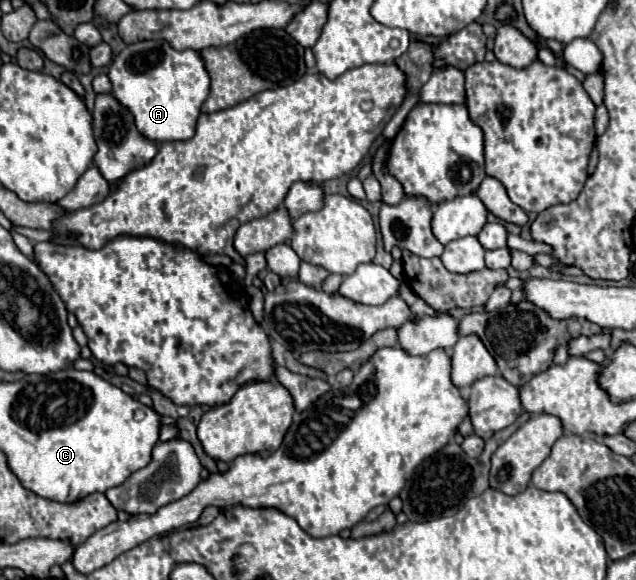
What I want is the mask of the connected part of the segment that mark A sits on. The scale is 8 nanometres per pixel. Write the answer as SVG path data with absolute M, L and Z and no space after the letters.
M166 40L128 44L110 64L108 78L120 104L134 112L138 130L154 142L188 140L196 132L200 108L210 92L210 76L198 50L174 50Z

